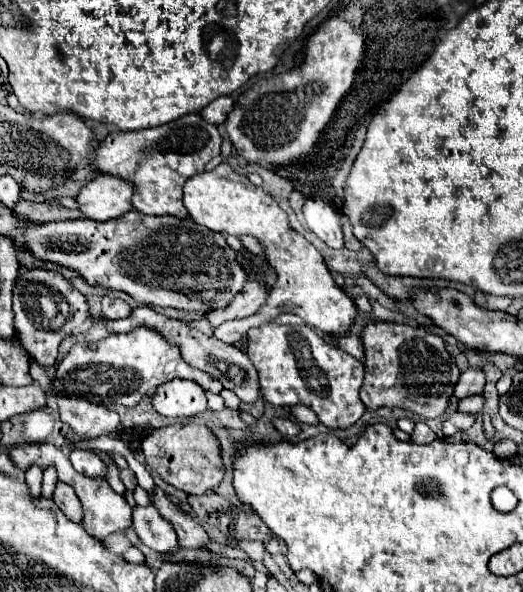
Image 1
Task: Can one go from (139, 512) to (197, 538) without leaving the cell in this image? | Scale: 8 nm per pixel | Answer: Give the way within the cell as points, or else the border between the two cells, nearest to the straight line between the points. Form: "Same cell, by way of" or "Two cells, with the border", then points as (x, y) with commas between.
Two cells, with the border (151, 504), (154, 504), (156, 509), (162, 514), (162, 517), (170, 521), (171, 526), (174, 526), (178, 534), (180, 548)

